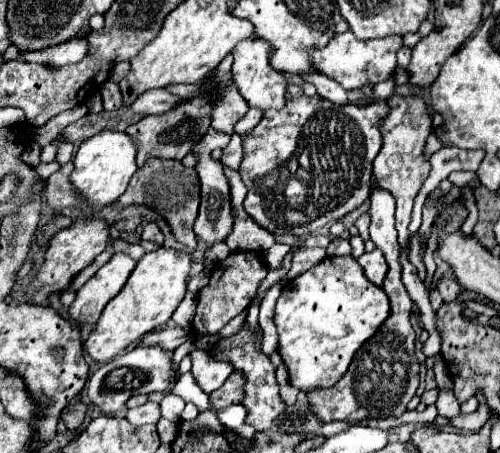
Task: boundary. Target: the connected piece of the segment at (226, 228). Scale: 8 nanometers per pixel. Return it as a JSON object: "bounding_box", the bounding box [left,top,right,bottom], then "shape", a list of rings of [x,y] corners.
{"bounding_box":[192,128,233,245],"shape":[[[213,128],[204,135],[203,139],[195,145],[192,153],[199,155],[197,173],[201,179],[201,207],[199,207],[199,217],[195,221],[195,235],[203,239],[209,245],[215,245],[219,241],[225,241],[233,229],[233,213],[231,213],[230,186],[224,174],[223,165],[219,160],[211,157],[211,152],[217,146],[227,146],[231,136],[215,131]]]}

